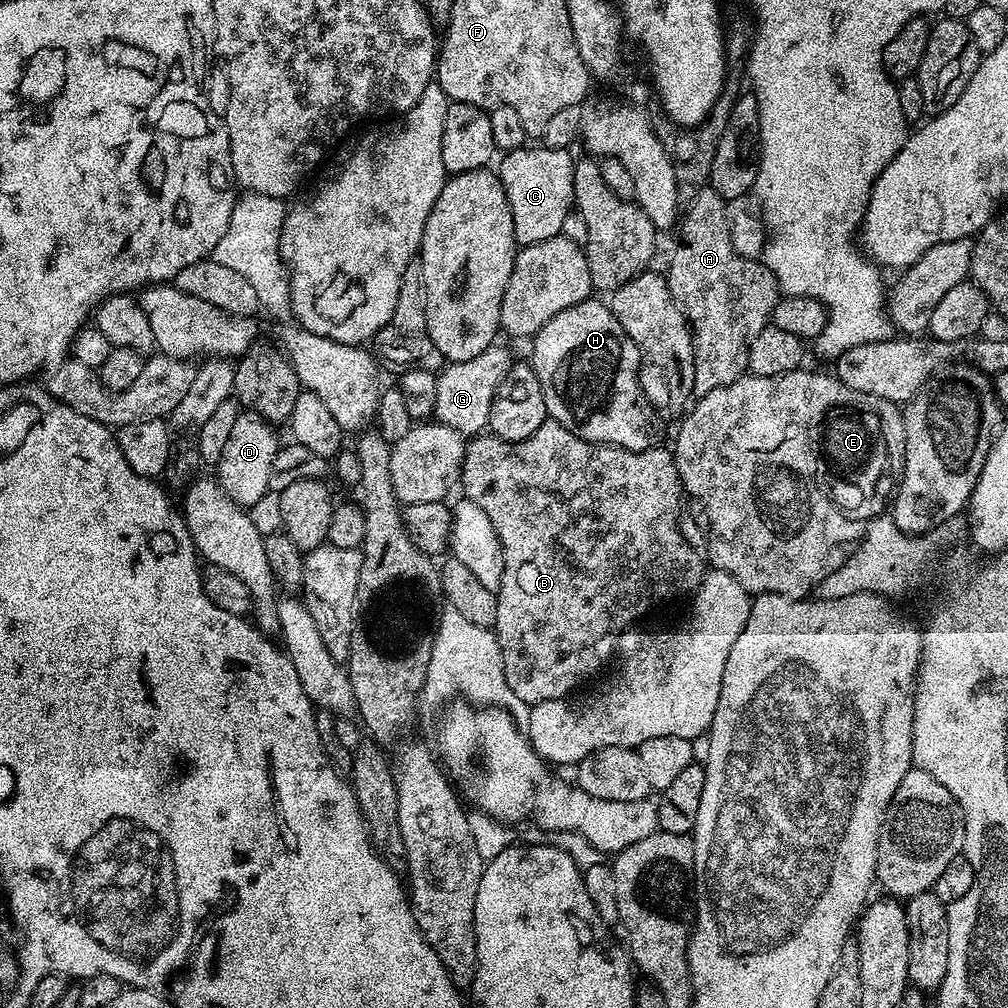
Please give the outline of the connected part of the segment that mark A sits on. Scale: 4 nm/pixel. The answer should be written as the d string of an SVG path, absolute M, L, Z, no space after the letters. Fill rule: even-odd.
M710 186L701 187L695 198L687 201L678 228L684 231L684 241L677 246L676 253L668 264L666 279L672 299L684 309L688 328L692 332L694 346L692 391L697 397L701 397L710 394L710 390L718 390L718 386L730 386L730 382L748 372L750 342L763 328L769 327L772 311L782 293L767 264L759 259L736 253L730 242L727 203L724 197L719 196Z

